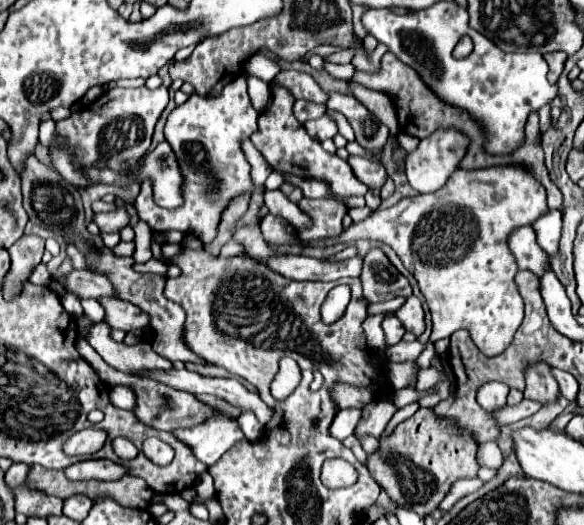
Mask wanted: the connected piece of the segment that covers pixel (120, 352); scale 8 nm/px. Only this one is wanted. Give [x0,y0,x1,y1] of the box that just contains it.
[90,322,172,374]

